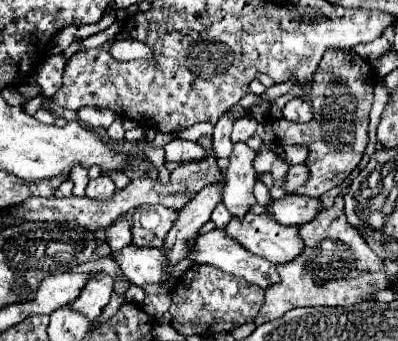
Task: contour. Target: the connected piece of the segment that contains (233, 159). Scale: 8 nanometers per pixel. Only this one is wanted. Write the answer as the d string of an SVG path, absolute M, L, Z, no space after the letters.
M236 143L228 157L230 165L224 173L226 187L222 191L222 203L236 219L242 219L258 203L252 193L256 183L256 171L252 167L254 157L256 151L252 151L246 143Z

